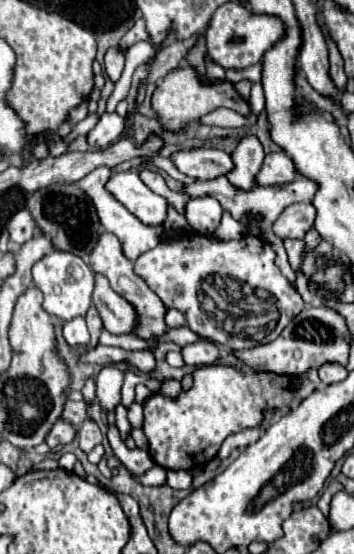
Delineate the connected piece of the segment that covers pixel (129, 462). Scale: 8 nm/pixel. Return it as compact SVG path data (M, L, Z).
M108 425L108 435L106 435L106 437L108 437L114 453L118 455L118 459L124 463L124 467L126 467L134 477L144 475L146 471L150 471L150 469L156 465L156 461L148 455L148 451L144 451L144 449L134 449L134 451L130 451L130 449L126 447L126 443L120 439L118 429L116 429L114 425Z

